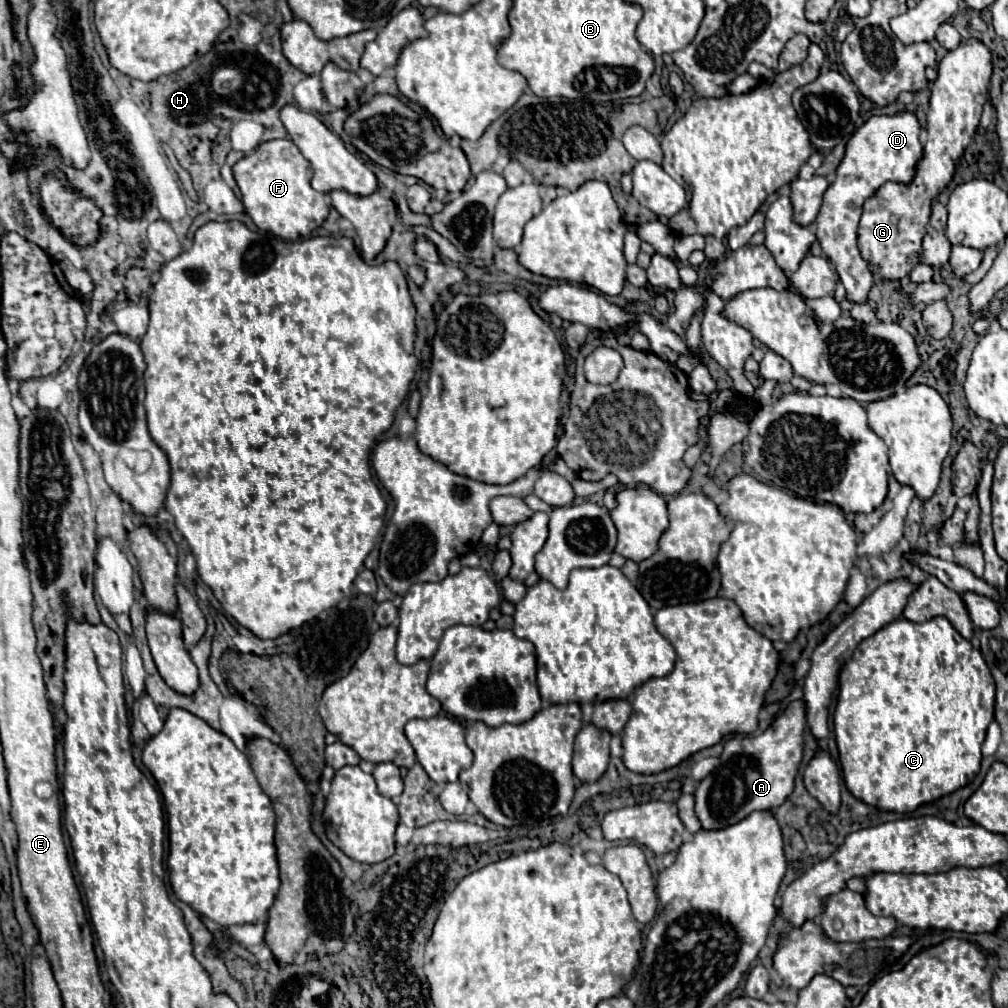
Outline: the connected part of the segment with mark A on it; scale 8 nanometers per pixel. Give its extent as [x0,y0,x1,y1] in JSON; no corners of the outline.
[696,700,806,830]

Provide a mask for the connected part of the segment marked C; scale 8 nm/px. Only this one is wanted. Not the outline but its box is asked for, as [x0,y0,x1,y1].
[834,616,996,812]

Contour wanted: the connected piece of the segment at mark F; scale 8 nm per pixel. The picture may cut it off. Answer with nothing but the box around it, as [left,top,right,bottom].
[232,138,330,240]

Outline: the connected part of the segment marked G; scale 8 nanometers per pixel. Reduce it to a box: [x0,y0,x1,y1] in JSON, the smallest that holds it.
[858,40,990,282]

